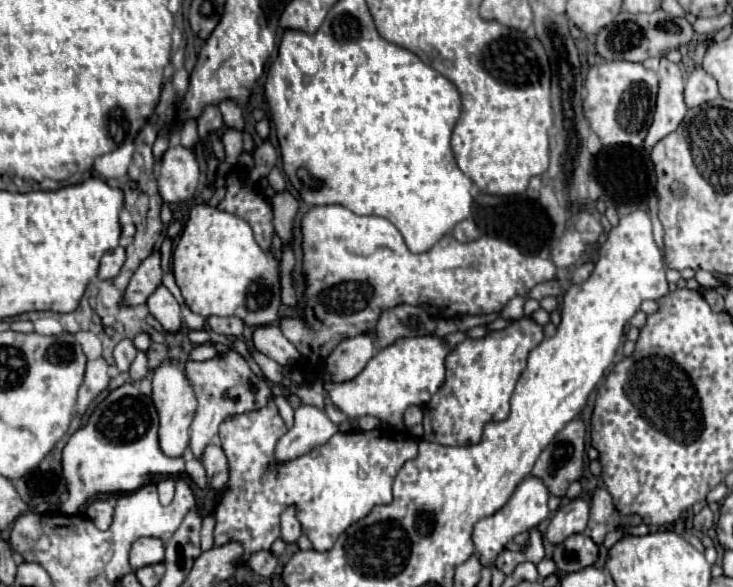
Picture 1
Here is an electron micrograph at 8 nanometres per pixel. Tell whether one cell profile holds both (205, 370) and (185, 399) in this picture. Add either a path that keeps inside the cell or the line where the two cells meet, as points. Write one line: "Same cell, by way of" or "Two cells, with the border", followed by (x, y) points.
Two cells, with the border (185, 364), (186, 375), (188, 376), (188, 379), (192, 382), (197, 399), (196, 416), (193, 418), (190, 427), (189, 447)

